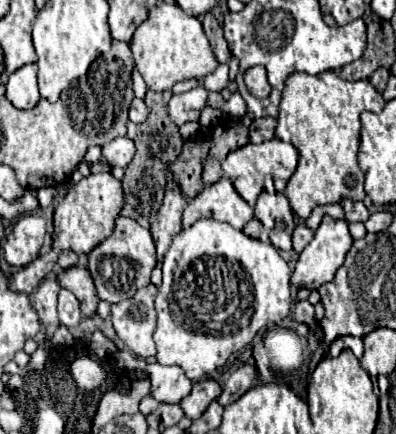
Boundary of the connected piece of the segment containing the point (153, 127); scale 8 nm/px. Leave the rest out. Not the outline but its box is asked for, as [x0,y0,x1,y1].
[120,90,182,228]

